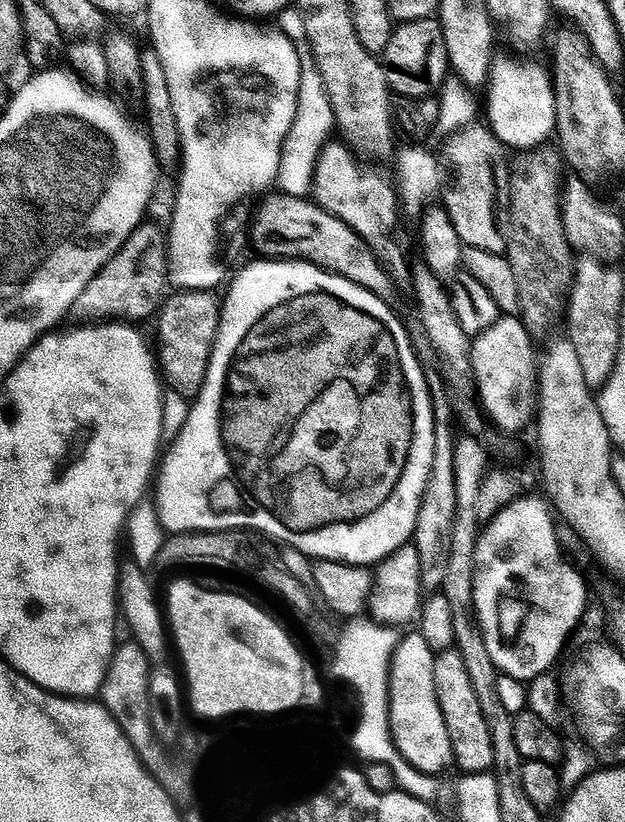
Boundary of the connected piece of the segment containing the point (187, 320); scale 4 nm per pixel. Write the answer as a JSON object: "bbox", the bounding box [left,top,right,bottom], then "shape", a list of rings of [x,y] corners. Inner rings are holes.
{"bbox":[158,291,222,402],"shape":[[[215,291],[172,294],[160,312],[158,368],[162,373],[163,383],[168,383],[187,402],[194,402],[199,398],[206,382],[212,346],[216,340],[216,331],[220,328],[222,300],[216,295]]]}

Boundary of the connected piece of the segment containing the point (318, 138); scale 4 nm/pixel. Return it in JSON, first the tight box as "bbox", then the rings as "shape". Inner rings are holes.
{"bbox":[276,71,334,199],"shape":[[[303,71],[300,76],[295,120],[283,146],[276,183],[283,195],[299,199],[305,199],[313,189],[316,166],[329,141],[330,128],[334,126],[334,114],[331,110],[327,89],[324,88],[320,76],[313,71],[310,72]]]}

